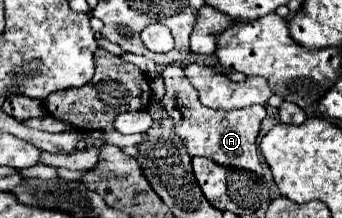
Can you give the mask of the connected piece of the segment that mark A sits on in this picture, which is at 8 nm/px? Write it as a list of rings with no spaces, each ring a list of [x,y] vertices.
[[[167,65],[161,77],[165,81],[165,95],[161,99],[161,105],[167,111],[167,115],[173,119],[173,133],[181,139],[181,143],[185,145],[187,153],[191,153],[191,157],[201,155],[201,157],[213,159],[219,165],[247,169],[263,177],[255,139],[259,135],[259,125],[267,115],[265,105],[251,105],[251,107],[233,109],[233,111],[211,109],[199,101],[197,89],[191,85],[187,75],[183,73],[183,67]]]

